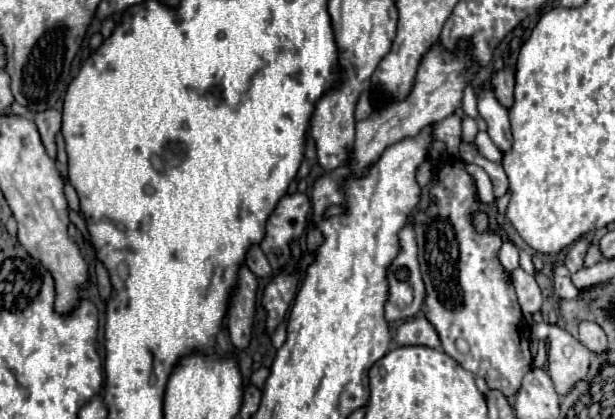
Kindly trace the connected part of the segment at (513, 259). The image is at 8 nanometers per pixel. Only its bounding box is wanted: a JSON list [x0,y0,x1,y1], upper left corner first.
[497,226,519,266]

